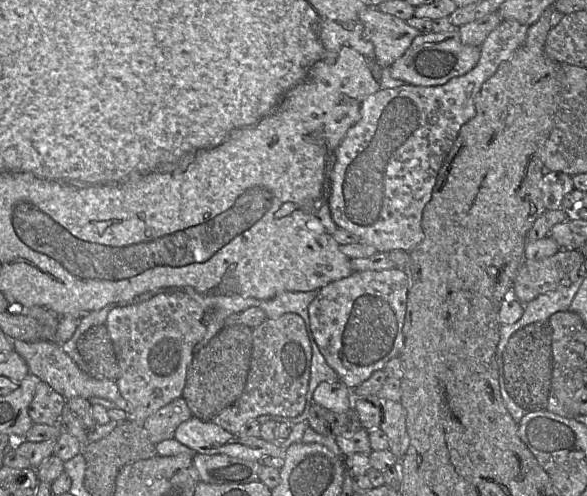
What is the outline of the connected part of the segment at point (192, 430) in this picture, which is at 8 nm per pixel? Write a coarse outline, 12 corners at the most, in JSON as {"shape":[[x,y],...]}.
{"shape":[[193,416],[174,439],[196,454],[248,461],[284,457],[286,448],[240,438]]}

